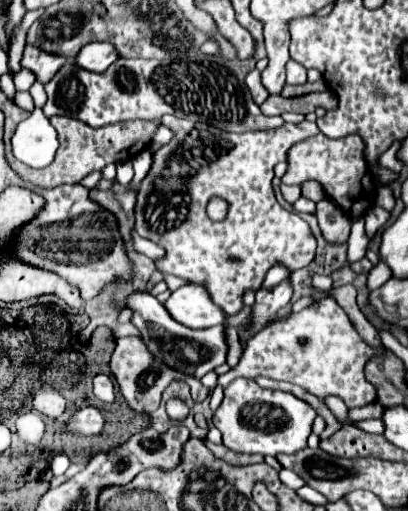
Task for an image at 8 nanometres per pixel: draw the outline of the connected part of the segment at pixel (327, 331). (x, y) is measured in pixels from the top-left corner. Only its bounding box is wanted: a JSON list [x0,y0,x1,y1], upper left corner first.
[218,299,378,407]

